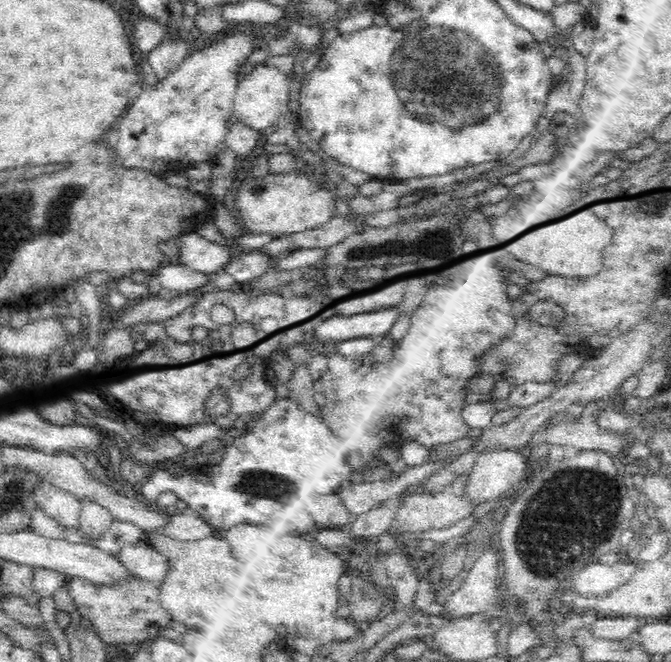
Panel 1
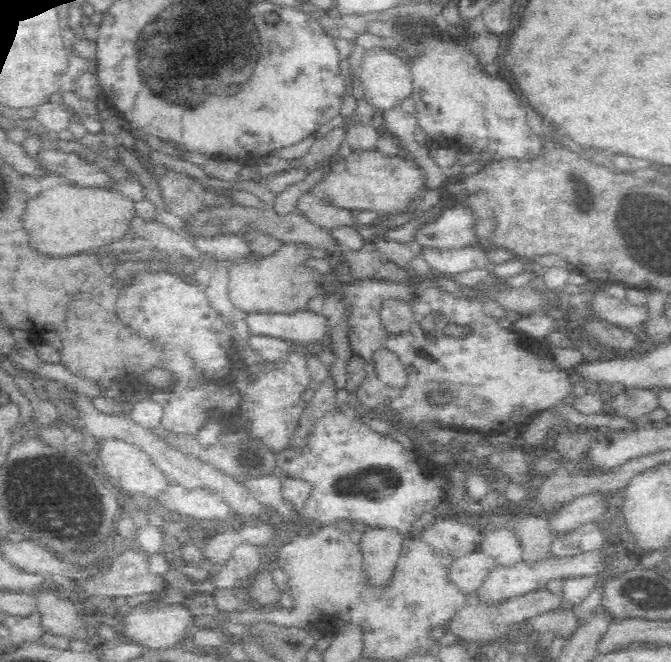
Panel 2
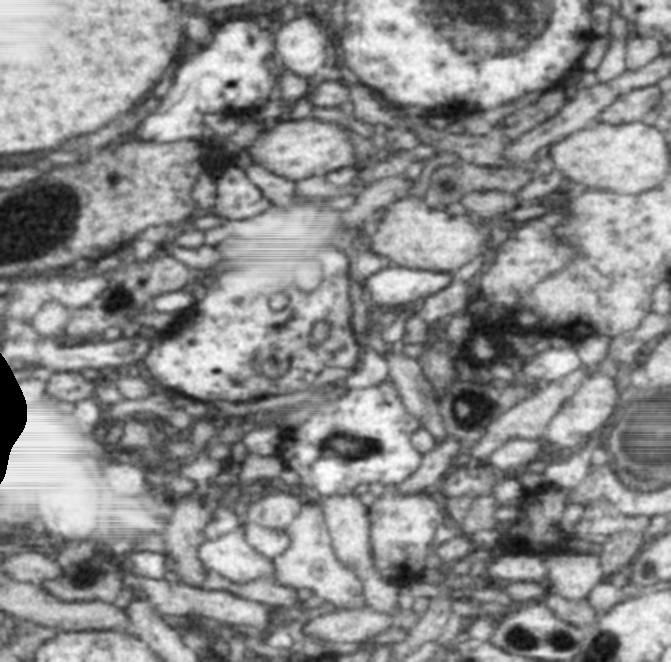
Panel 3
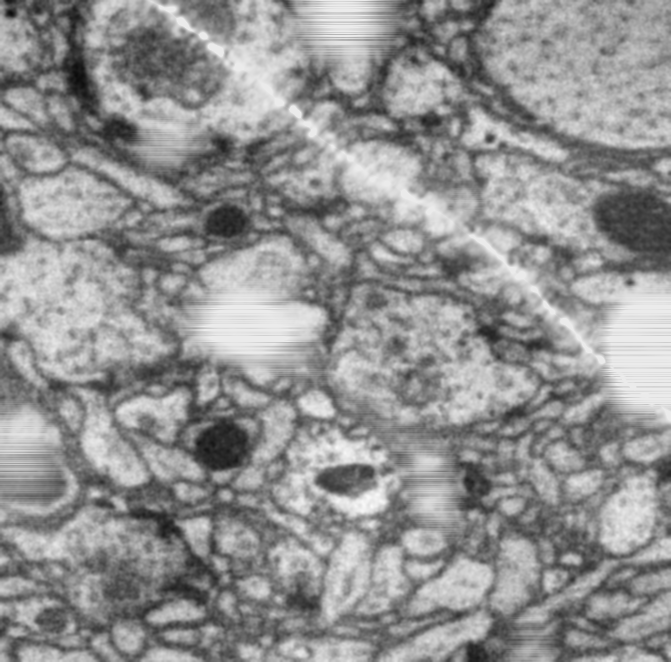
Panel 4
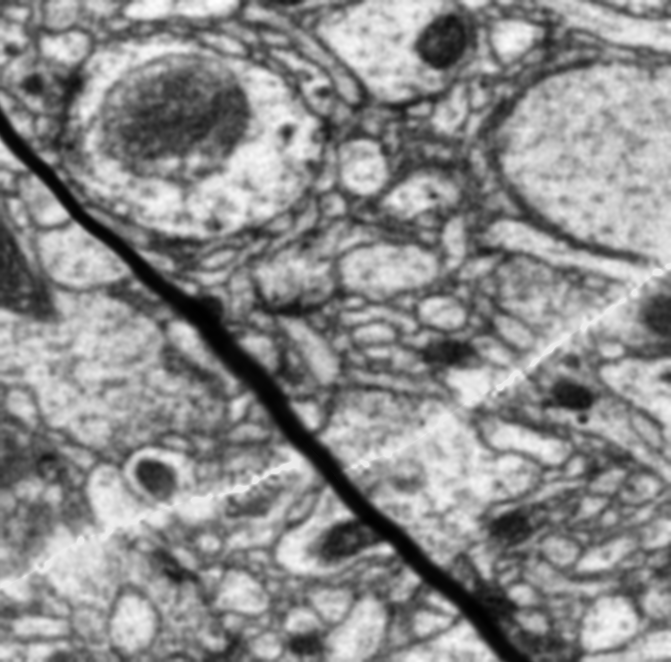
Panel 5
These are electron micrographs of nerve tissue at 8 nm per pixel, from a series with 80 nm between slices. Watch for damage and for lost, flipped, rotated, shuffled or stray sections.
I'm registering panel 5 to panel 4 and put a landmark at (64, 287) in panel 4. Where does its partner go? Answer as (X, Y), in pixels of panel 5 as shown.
(72, 337)

